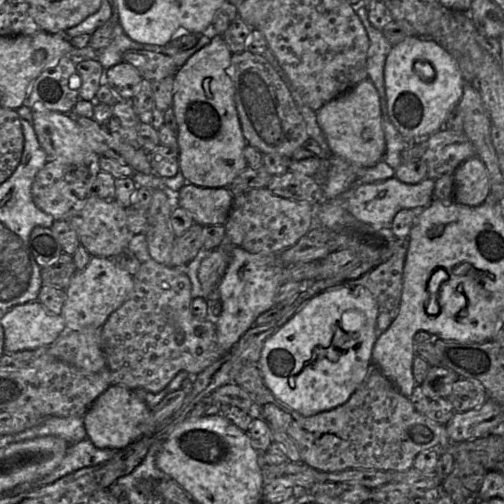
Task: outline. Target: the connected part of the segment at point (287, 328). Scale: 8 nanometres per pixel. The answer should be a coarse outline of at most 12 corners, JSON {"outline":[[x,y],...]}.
{"outline":[[363,286],[313,297],[258,361],[303,416],[343,405],[372,364]]}

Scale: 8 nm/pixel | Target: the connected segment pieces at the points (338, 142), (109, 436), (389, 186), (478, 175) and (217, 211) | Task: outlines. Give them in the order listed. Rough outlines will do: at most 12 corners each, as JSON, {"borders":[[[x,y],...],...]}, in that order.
{"borders":[[[369,78],[323,105],[333,154],[361,167],[382,160],[380,96]],[[112,384],[83,416],[97,448],[123,449],[146,433],[151,409]],[[396,177],[360,184],[348,210],[361,222],[391,227],[401,210],[433,200],[435,180]],[[473,156],[453,173],[454,201],[479,206],[490,178]],[[187,184],[178,205],[202,226],[223,225],[234,196],[228,188]]]}

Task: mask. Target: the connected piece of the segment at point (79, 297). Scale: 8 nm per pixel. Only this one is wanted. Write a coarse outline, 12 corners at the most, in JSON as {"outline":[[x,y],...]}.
{"outline":[[93,256],[66,288],[67,330],[102,328],[133,276]]}

